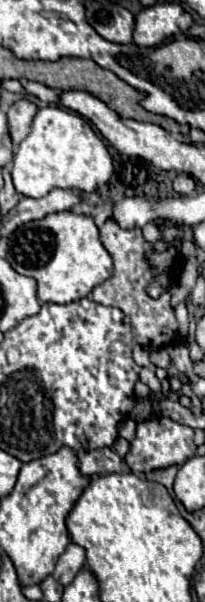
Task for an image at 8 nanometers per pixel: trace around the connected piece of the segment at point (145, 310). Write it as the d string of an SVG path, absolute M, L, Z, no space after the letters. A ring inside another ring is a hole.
M106 220L104 226L100 228L100 242L104 244L104 248L108 250L108 254L114 260L114 272L108 280L104 280L102 284L98 284L92 290L92 300L104 306L114 306L120 308L128 318L130 318L130 326L132 326L132 334L134 340L146 348L146 350L158 350L164 348L160 344L172 344L174 338L176 342L188 342L186 338L182 338L178 334L178 322L174 318L174 310L170 308L170 294L164 292L158 300L152 300L146 294L146 286L154 276L154 270L146 264L144 254L146 250L154 248L154 250L164 250L166 244L158 242L158 244L150 244L144 240L142 230L140 228L132 228L132 230L122 230L114 220Z

